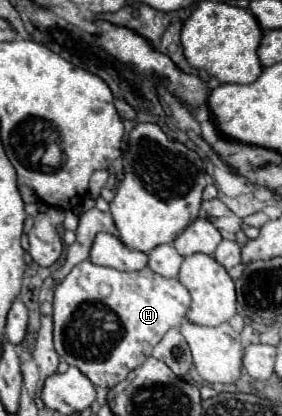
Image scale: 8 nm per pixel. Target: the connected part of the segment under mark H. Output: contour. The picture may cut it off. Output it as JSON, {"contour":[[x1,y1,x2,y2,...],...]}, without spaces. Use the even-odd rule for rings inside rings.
{"contour":[[86,259,78,263,54,291,54,349,94,385,112,389,150,357,164,333,184,321,188,309,190,293,178,279,158,277,158,273,148,267,128,273,100,267],[106,307,120,317,124,333,106,333,106,327,102,327,102,309,106,311]]}

